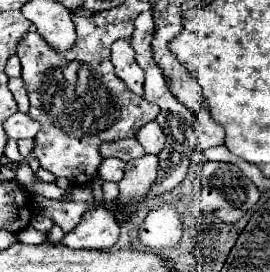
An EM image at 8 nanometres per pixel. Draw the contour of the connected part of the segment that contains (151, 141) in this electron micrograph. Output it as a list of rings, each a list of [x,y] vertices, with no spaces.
[[[156,121],[146,123],[146,125],[136,133],[136,137],[138,137],[138,143],[144,147],[144,151],[146,151],[146,153],[154,153],[154,155],[160,153],[160,149],[164,147],[164,141],[166,141],[166,137],[164,137],[164,133],[160,131],[160,125],[158,125]]]

